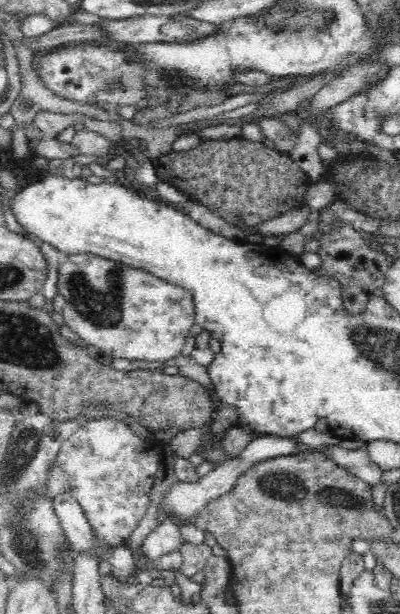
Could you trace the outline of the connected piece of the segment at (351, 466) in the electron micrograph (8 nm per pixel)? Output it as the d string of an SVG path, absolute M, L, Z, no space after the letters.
M339 444L323 445L316 449L309 446L302 446L301 450L320 452L327 457L327 460L334 462L337 466L344 468L359 480L367 484L375 485L382 480L382 470L370 459L366 446L358 450L348 450Z

